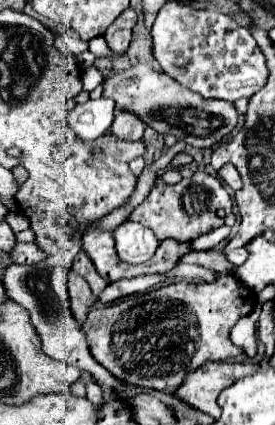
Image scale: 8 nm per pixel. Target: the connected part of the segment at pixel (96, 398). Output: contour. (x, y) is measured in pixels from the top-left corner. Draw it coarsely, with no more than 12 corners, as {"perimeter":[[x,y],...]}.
{"perimeter":[[88,375],[86,383],[86,398],[99,409],[105,401],[101,387]]}

